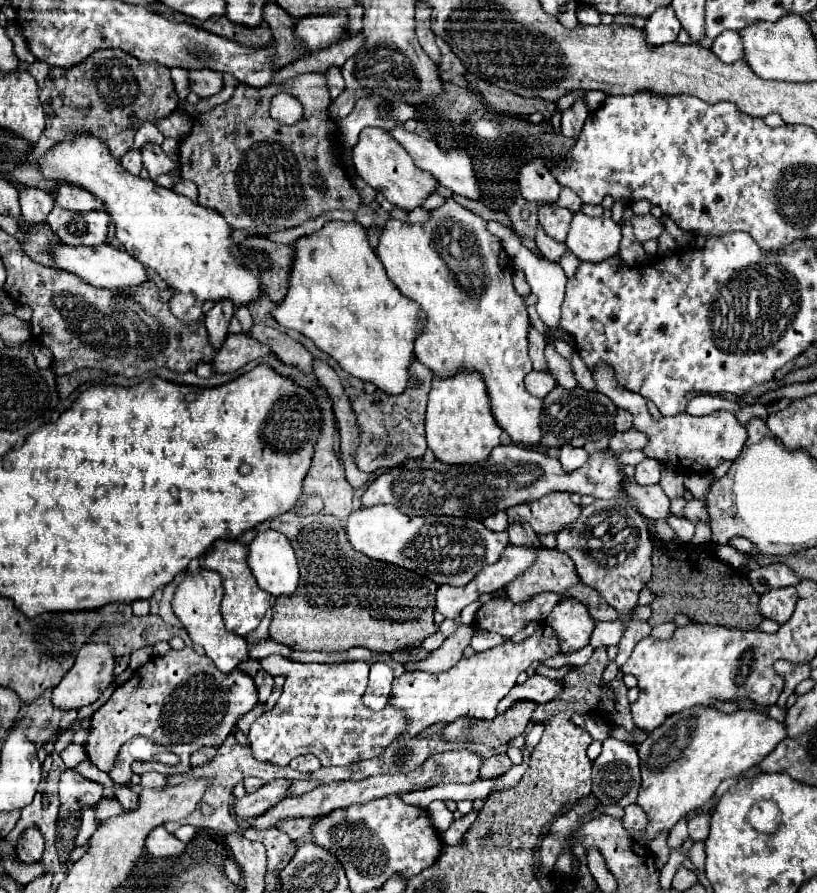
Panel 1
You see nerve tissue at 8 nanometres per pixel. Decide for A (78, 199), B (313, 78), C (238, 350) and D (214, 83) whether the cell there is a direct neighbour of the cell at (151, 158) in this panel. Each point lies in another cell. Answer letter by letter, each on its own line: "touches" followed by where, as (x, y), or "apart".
A: apart
B: touches (179, 170)
C: apart
D: apart

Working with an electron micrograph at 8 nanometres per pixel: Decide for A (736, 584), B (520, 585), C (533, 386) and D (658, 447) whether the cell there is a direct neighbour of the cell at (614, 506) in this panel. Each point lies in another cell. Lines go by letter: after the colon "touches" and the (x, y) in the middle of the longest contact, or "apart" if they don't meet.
A: touches (652, 564)
B: touches (571, 561)
C: apart
D: apart

